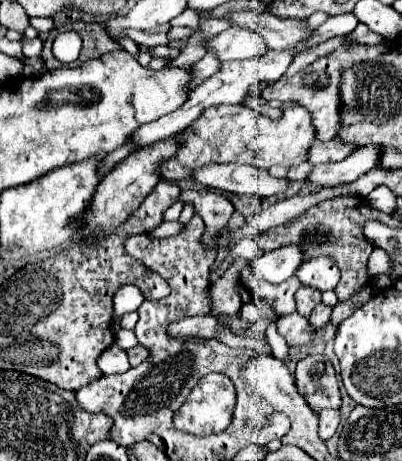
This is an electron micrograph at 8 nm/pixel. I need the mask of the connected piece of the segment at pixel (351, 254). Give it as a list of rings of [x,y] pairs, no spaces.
[[[339,197],[339,199],[329,199],[323,201],[309,211],[305,211],[301,217],[297,217],[293,223],[287,223],[283,235],[285,241],[293,241],[303,247],[305,259],[313,259],[315,255],[329,255],[331,259],[337,261],[341,267],[341,281],[335,287],[335,293],[339,301],[349,299],[367,279],[365,269],[367,269],[367,259],[371,253],[371,243],[363,235],[363,227],[371,219],[383,219],[383,213],[371,207],[365,199],[359,197]]]

